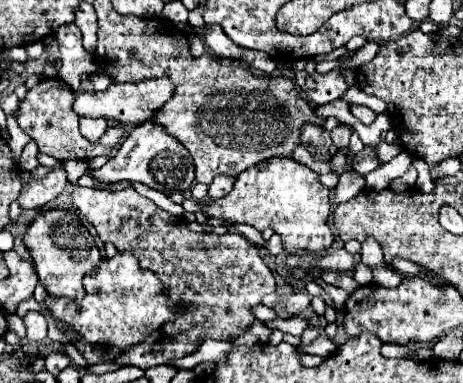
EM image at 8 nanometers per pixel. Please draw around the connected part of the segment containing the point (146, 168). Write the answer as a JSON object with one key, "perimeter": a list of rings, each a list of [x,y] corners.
{"perimeter":[[[146,121],[144,125],[134,127],[134,131],[124,139],[122,147],[118,149],[116,157],[110,159],[102,169],[96,169],[92,173],[102,183],[118,183],[118,181],[138,181],[154,191],[160,193],[176,193],[186,191],[192,187],[196,175],[194,175],[194,161],[188,153],[188,149],[176,141],[176,137],[168,135],[160,125]]]}

